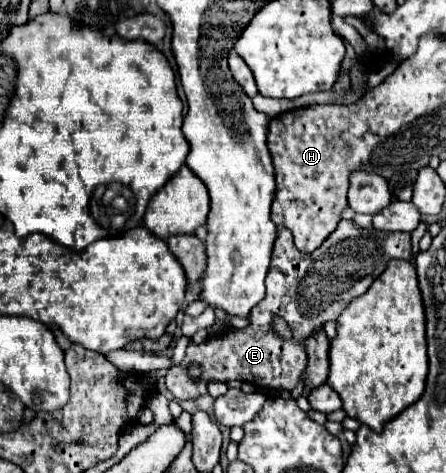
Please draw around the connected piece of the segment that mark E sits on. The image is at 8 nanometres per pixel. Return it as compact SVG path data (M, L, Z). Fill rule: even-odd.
M340 220L338 228L318 250L302 254L294 246L292 234L280 226L266 276L266 296L250 312L252 324L246 330L230 330L224 336L208 338L204 344L190 342L180 366L166 372L166 388L178 402L194 400L200 394L206 394L208 380L240 380L258 388L294 390L306 368L306 350L302 348L302 340L326 322L338 320L342 310L370 288L392 258L410 258L410 236L394 236L378 230L368 234L368 230L358 228L352 220ZM276 316L290 326L290 340L282 340L274 332L272 324ZM190 364L202 366L200 378L190 376Z

